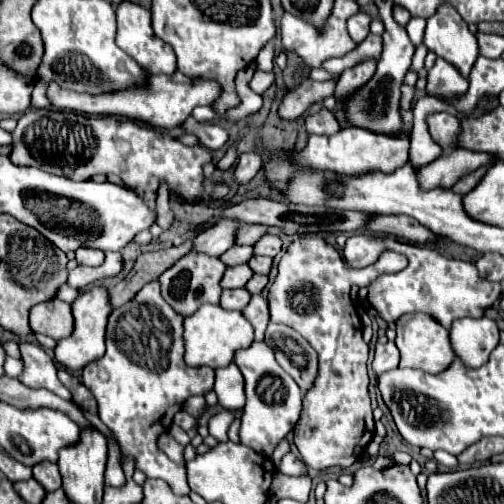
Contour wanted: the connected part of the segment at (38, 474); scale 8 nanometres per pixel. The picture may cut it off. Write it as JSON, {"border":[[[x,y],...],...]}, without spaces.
{"border":[[[38,463],[32,467],[34,469],[34,479],[46,489],[46,491],[56,491],[60,485],[62,485],[62,479],[60,479],[60,473],[58,473],[58,467],[56,463]]]}

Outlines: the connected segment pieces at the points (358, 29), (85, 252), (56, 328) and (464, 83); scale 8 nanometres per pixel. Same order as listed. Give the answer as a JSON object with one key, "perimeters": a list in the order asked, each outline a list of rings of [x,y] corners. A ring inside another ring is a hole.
{"perimeters":[[[[356,13],[348,19],[348,33],[354,43],[362,43],[362,39],[366,39],[366,35],[370,33],[370,29],[368,29],[370,21],[372,21],[372,17],[366,13]]],[[[80,247],[80,249],[76,249],[76,259],[80,265],[102,265],[104,263],[104,251]]],[[[60,299],[38,303],[34,309],[30,309],[30,327],[36,333],[48,335],[56,341],[68,337],[74,331],[70,303],[64,303]]],[[[438,57],[434,67],[428,71],[426,93],[430,95],[448,99],[448,97],[466,93],[466,87],[468,87],[468,79],[464,79],[464,75],[442,57]]]]}

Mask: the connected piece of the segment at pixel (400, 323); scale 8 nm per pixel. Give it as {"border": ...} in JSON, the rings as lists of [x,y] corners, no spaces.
{"border":[[[422,313],[404,315],[402,319],[396,321],[396,333],[398,333],[396,347],[400,349],[400,367],[412,367],[412,369],[420,369],[424,373],[436,375],[436,373],[442,373],[454,361],[448,329],[444,329],[428,315],[422,315]]]}

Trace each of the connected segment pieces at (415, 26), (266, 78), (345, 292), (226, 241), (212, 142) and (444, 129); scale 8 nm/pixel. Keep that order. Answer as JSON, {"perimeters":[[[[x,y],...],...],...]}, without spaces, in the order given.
{"perimeters":[[[[412,17],[410,23],[406,25],[408,37],[410,37],[410,41],[412,41],[416,47],[422,45],[422,39],[424,39],[424,25],[426,25],[426,21],[420,19],[420,17]]],[[[256,71],[250,81],[250,89],[262,95],[272,85],[272,81],[274,81],[274,71]]],[[[300,235],[278,263],[278,277],[268,293],[272,321],[298,331],[318,351],[320,359],[316,383],[306,393],[304,409],[294,425],[294,445],[306,467],[350,467],[374,437],[366,371],[368,345],[362,339],[362,323],[350,301],[350,289],[352,285],[372,283],[378,275],[402,271],[402,267],[406,267],[404,255],[384,251],[374,265],[350,269],[332,245],[314,235]]],[[[222,217],[218,223],[204,229],[196,237],[194,251],[202,251],[208,255],[222,255],[222,251],[228,251],[234,245],[238,227],[242,227],[242,223],[238,223],[238,219]]],[[[192,115],[186,119],[186,123],[182,123],[182,129],[186,133],[194,133],[208,149],[220,149],[228,141],[228,133],[222,127],[212,123],[198,123]]],[[[434,113],[428,117],[430,135],[434,141],[440,143],[444,151],[452,151],[458,147],[458,135],[460,135],[460,119],[450,113]]]]}

